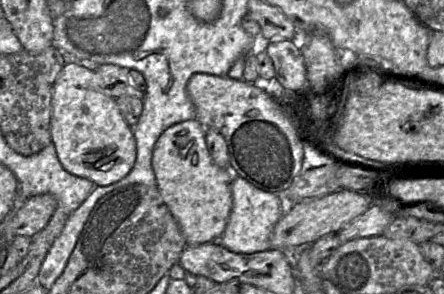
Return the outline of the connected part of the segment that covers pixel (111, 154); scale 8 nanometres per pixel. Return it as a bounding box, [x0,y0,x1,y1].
[50,63,136,186]

